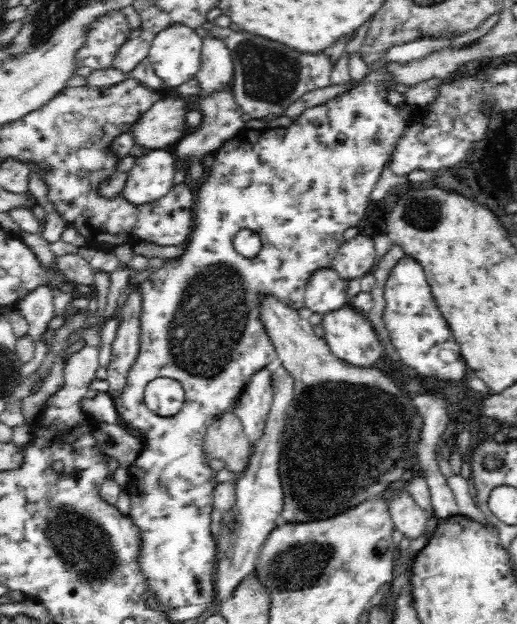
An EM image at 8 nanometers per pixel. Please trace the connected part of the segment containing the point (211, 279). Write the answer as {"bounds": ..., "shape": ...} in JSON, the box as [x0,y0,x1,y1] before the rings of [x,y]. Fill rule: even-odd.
{"bounds":[113,62,415,608],"shape":[[[389,62],[381,66],[379,70],[369,71],[365,77],[356,83],[351,83],[347,90],[337,94],[335,98],[327,99],[327,102],[307,108],[305,112],[294,118],[290,126],[273,127],[261,130],[248,129],[244,127],[234,137],[224,142],[215,151],[213,165],[209,168],[207,180],[200,182],[196,188],[197,198],[194,206],[195,228],[186,244],[184,253],[178,258],[167,259],[163,267],[153,272],[147,279],[138,286],[141,296],[142,311],[140,314],[140,351],[135,364],[129,371],[127,382],[122,393],[116,401],[113,400],[116,412],[123,424],[133,430],[136,429],[143,434],[142,450],[138,457],[133,461],[128,469],[127,491],[130,494],[130,511],[128,517],[131,518],[135,528],[139,530],[139,550],[136,551],[135,566],[139,569],[140,576],[143,576],[144,588],[151,593],[153,598],[169,608],[181,608],[189,605],[207,605],[215,603],[215,593],[213,592],[213,568],[215,568],[215,538],[211,537],[209,526],[211,524],[211,512],[213,512],[213,488],[218,483],[216,471],[211,470],[205,463],[207,455],[203,453],[203,436],[207,432],[209,425],[216,417],[230,410],[236,402],[243,386],[248,379],[255,374],[255,370],[267,366],[276,358],[275,349],[272,348],[271,341],[267,333],[263,330],[263,325],[259,322],[259,310],[257,310],[256,294],[260,291],[270,291],[270,294],[279,296],[283,303],[290,304],[291,307],[304,312],[304,297],[306,293],[307,281],[311,275],[319,269],[332,268],[335,255],[339,247],[345,242],[344,232],[351,227],[357,227],[360,223],[367,206],[369,205],[370,195],[377,184],[381,172],[385,166],[391,164],[391,158],[397,144],[401,141],[405,130],[414,122],[415,111],[411,105],[404,102],[397,106],[387,102],[387,92],[391,89],[394,80],[394,73],[390,69]],[[244,229],[253,230],[261,240],[261,248],[253,258],[245,258],[239,254],[233,246],[233,238]],[[155,378],[172,378],[181,383],[184,390],[185,402],[181,410],[173,416],[159,416],[153,411],[149,411],[144,401],[144,390],[147,384]]]}

